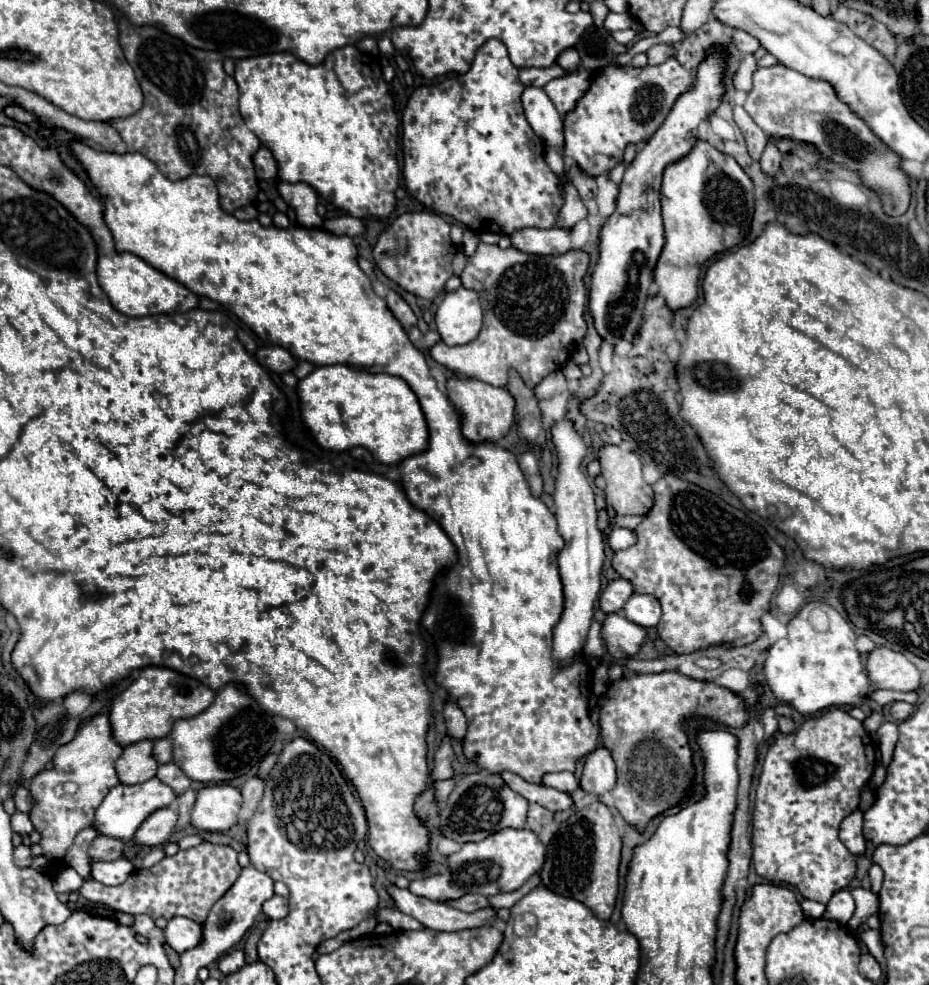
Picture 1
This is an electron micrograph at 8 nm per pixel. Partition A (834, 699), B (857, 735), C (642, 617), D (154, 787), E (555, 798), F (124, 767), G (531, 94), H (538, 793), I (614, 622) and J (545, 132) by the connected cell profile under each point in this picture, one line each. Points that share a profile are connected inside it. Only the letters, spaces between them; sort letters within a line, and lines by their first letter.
A
B
C
D
E H
F
G J
I

